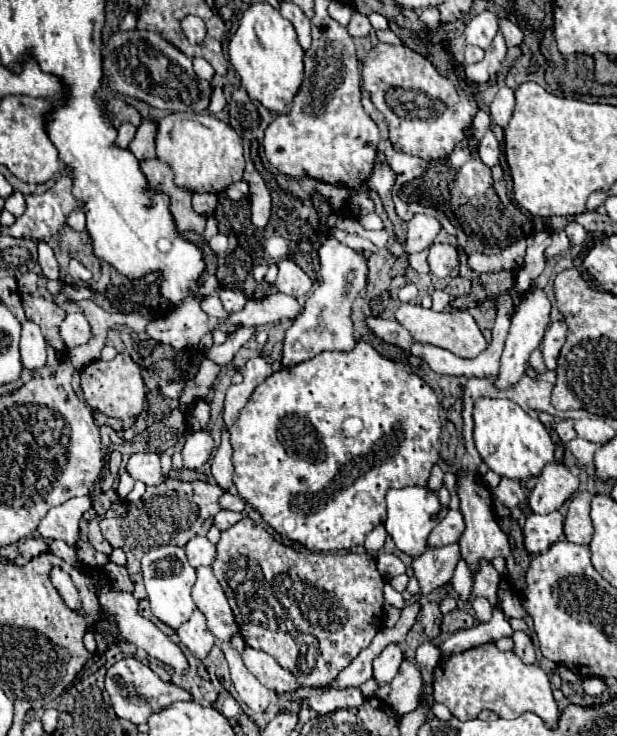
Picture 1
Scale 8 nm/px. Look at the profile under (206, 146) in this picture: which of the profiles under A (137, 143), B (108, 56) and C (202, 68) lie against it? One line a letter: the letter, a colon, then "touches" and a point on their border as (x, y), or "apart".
A: touches (153, 140)
B: touches (189, 110)
C: apart

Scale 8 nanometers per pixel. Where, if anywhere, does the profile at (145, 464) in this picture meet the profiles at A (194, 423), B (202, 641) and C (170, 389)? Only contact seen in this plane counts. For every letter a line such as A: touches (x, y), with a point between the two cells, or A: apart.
A: apart
B: apart
C: apart

